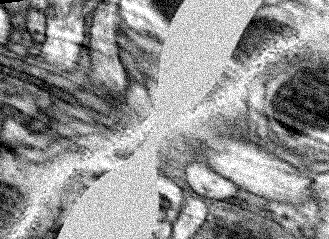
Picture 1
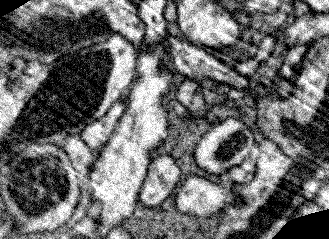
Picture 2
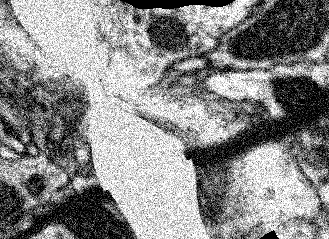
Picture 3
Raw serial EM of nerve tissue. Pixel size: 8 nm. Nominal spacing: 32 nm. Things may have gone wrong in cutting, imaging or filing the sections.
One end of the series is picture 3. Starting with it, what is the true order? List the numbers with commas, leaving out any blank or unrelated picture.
3, 1, 2

